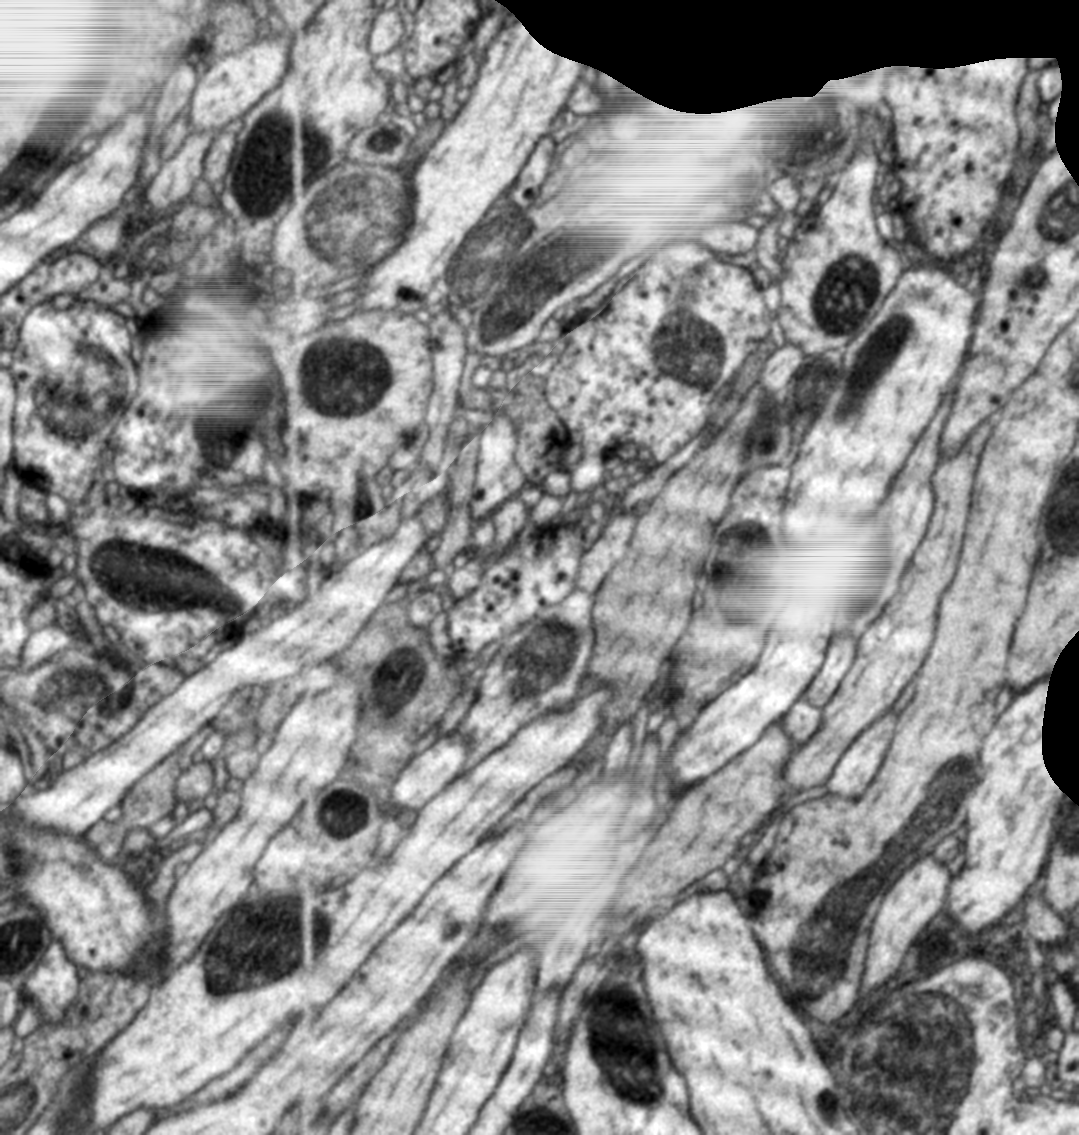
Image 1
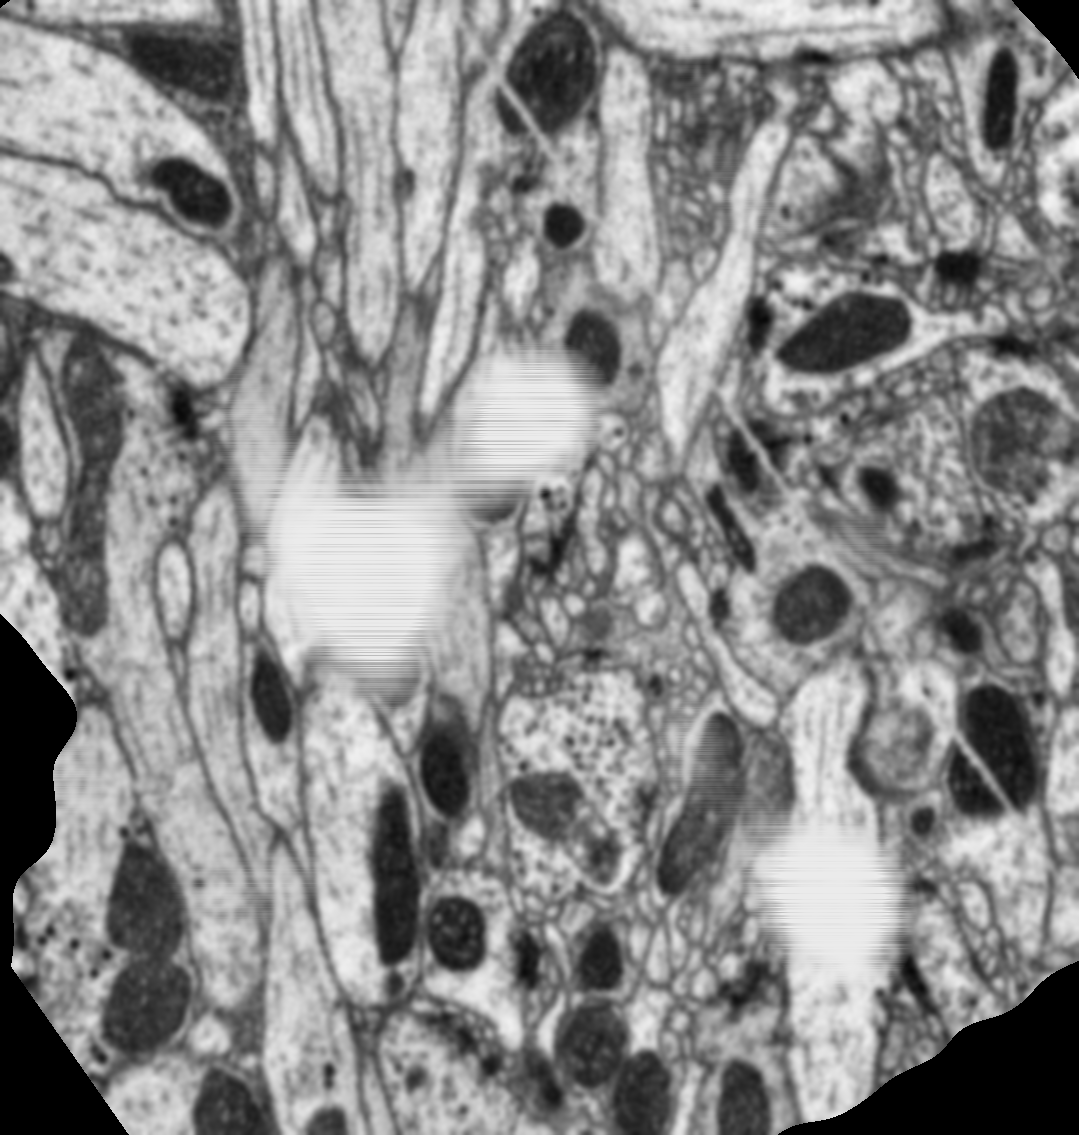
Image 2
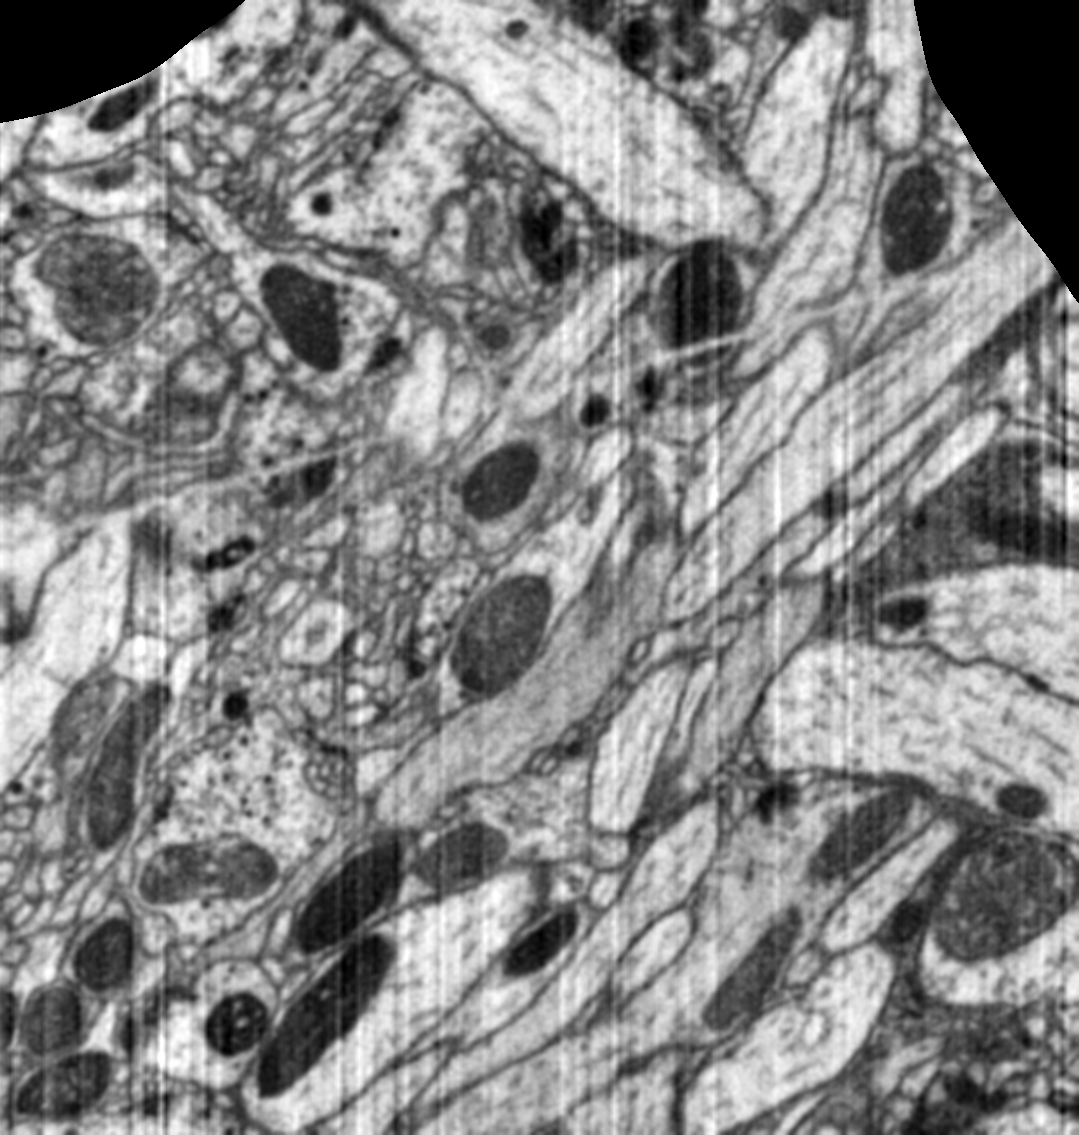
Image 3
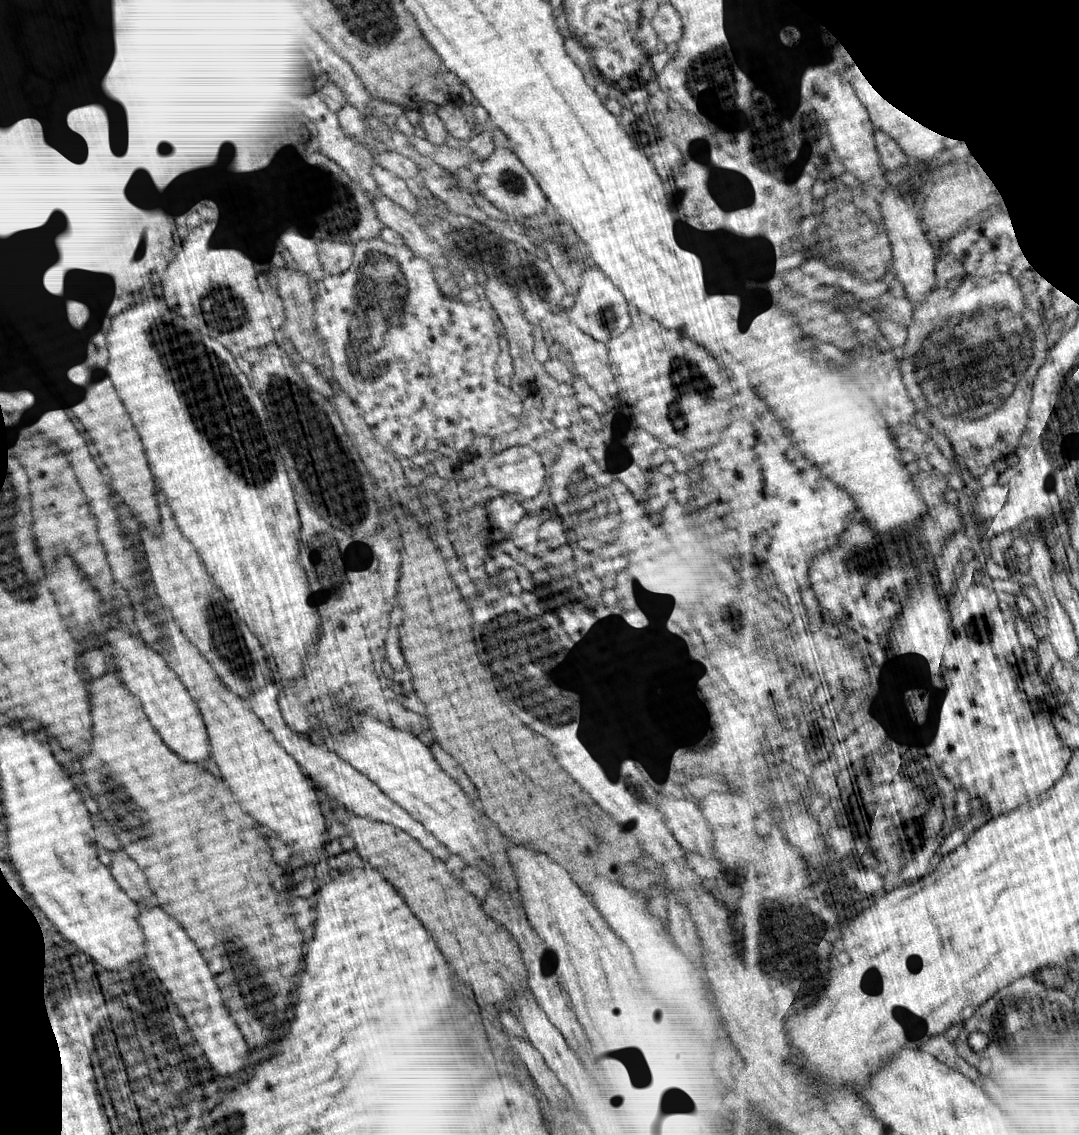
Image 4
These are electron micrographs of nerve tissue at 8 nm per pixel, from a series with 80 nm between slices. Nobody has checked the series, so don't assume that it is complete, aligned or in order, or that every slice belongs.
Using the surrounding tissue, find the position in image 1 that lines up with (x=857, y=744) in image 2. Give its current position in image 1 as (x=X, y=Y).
(x=385, y=239)

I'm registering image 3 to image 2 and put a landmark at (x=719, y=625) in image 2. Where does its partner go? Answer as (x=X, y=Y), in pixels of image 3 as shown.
(x=222, y=622)

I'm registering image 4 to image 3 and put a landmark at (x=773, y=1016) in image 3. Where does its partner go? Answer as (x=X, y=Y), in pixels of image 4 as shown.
(x=87, y=824)

